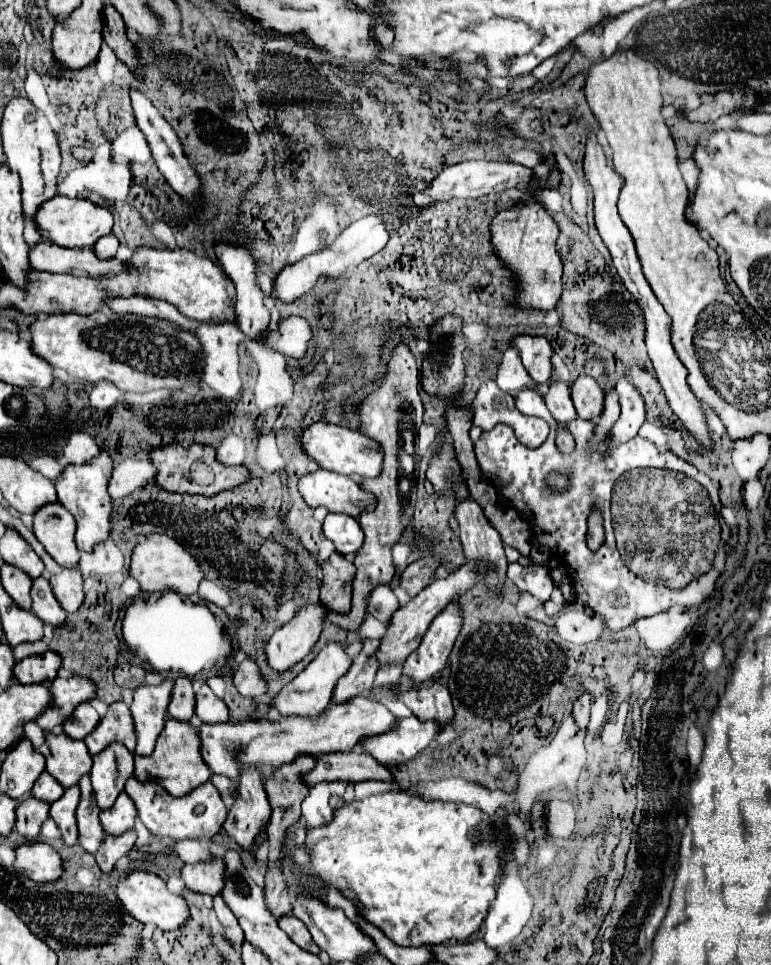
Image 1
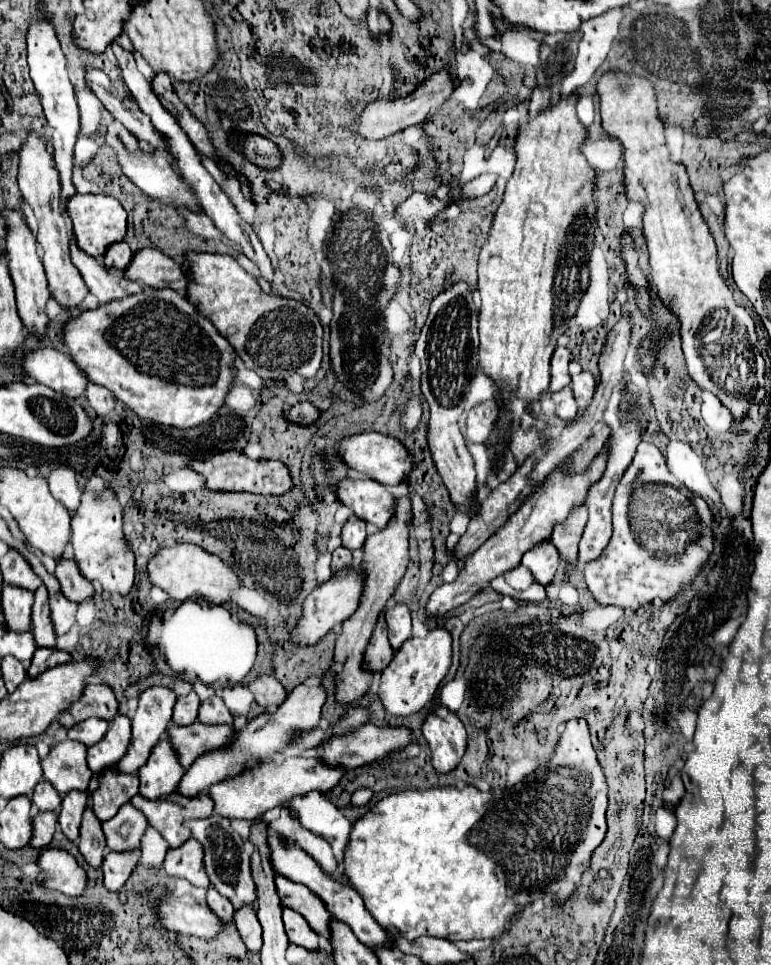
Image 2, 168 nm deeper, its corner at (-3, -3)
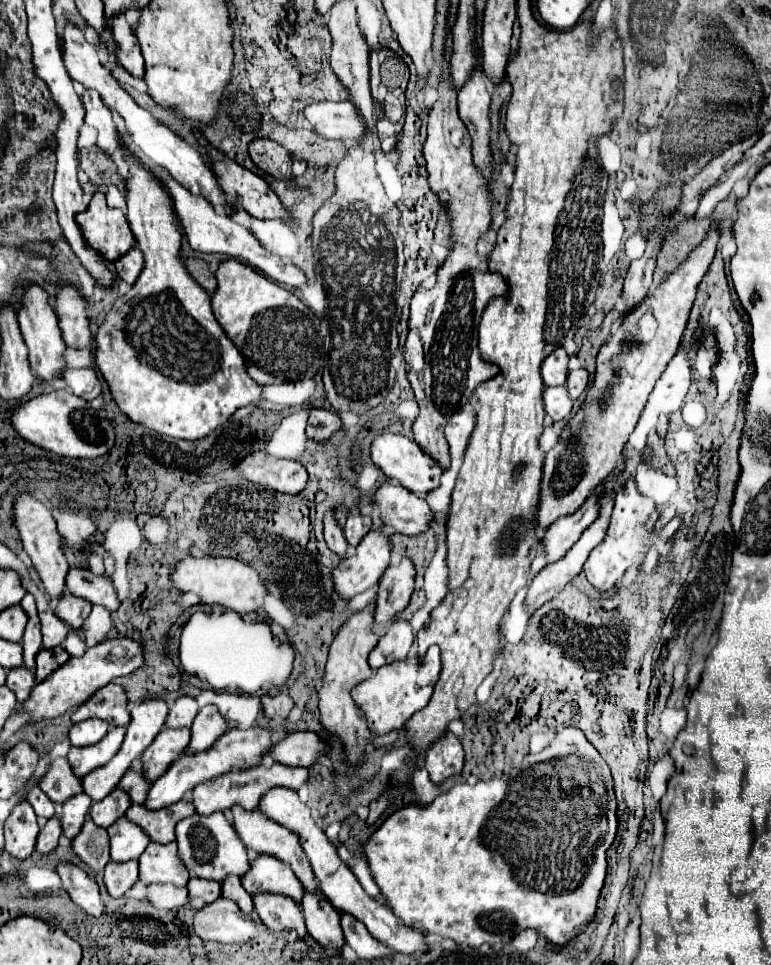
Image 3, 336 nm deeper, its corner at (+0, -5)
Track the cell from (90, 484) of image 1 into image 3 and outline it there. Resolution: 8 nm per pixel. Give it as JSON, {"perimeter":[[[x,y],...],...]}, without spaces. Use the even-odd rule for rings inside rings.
{"perimeter":[[[71,567],[67,575],[67,591],[89,601],[91,605],[103,605],[109,611],[117,611],[119,607],[119,599],[115,595],[111,579],[103,575],[93,575],[89,569]]]}

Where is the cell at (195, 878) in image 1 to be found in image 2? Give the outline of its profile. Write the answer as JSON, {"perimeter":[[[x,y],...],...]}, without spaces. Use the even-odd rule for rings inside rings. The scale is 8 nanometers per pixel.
{"perimeter":[[[188,839],[180,849],[170,849],[164,859],[164,871],[170,877],[188,879],[194,887],[210,887],[210,879],[204,869],[204,849],[196,839]]]}

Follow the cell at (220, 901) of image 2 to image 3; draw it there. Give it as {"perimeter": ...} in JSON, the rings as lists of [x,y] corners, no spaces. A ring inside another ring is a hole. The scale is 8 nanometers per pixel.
{"perimeter":[[[191,877],[185,887],[189,891],[189,899],[219,899],[221,897],[221,883],[211,879]]]}

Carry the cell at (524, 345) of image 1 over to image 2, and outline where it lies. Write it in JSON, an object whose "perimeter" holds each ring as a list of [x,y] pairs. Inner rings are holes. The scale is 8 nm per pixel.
{"perimeter":[[[556,347],[552,359],[550,359],[550,387],[548,391],[560,391],[570,383],[570,375],[568,375],[568,363],[570,363],[572,355],[566,347]]]}

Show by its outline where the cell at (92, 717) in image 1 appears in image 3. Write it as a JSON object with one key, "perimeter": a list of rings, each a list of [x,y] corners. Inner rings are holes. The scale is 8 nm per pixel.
{"perimeter":[[[87,719],[71,727],[69,739],[77,747],[87,747],[101,741],[107,735],[107,731],[109,731],[109,723],[105,723],[103,719]]]}

